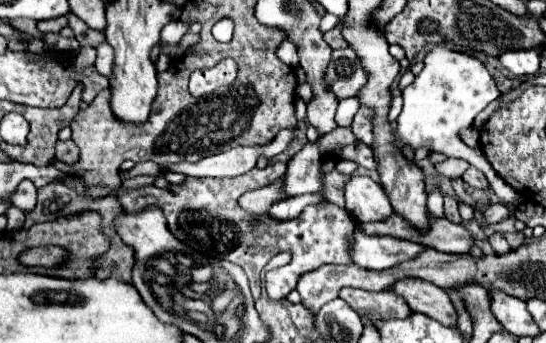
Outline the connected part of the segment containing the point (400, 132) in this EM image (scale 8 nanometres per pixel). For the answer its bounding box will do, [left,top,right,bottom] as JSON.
[395,46,517,208]

